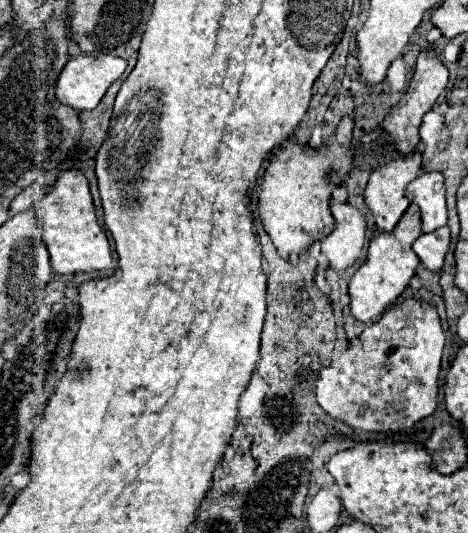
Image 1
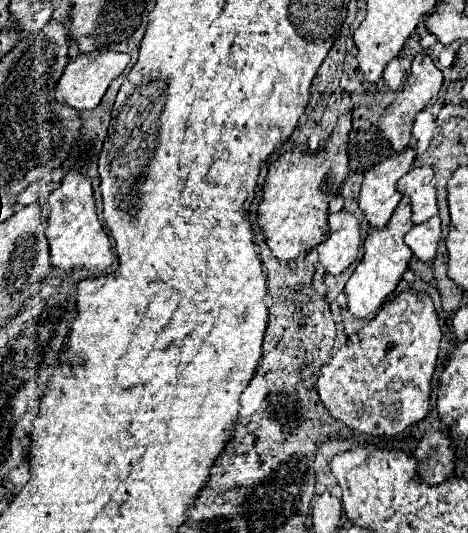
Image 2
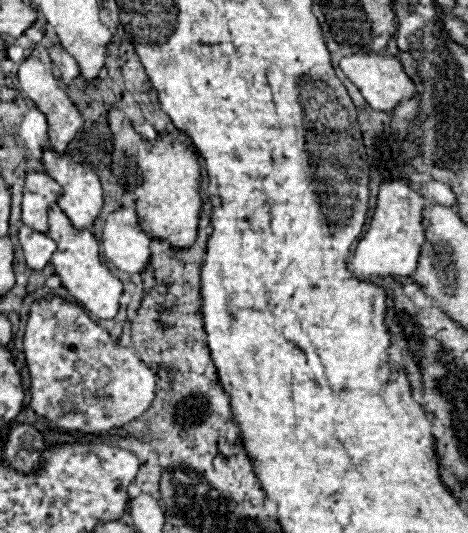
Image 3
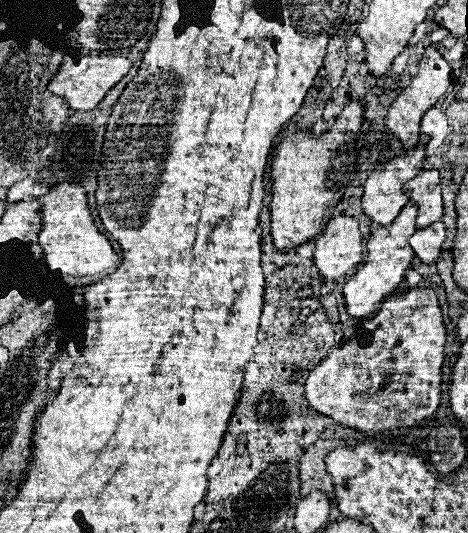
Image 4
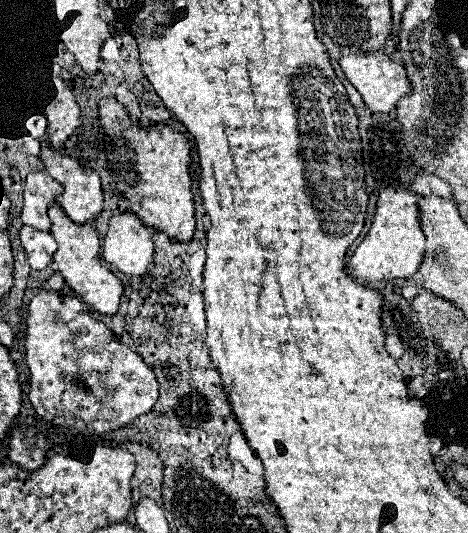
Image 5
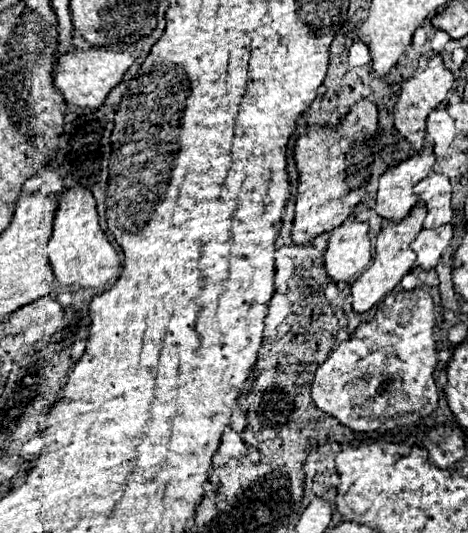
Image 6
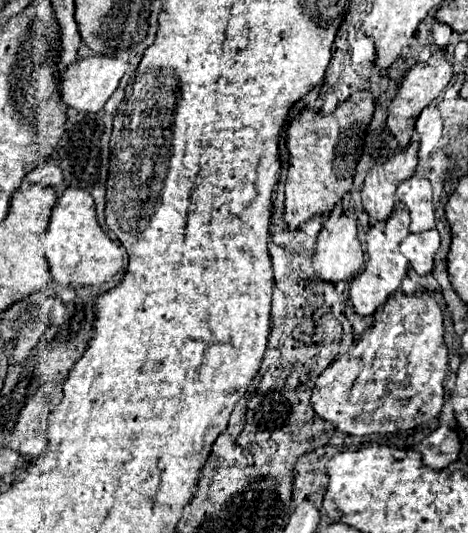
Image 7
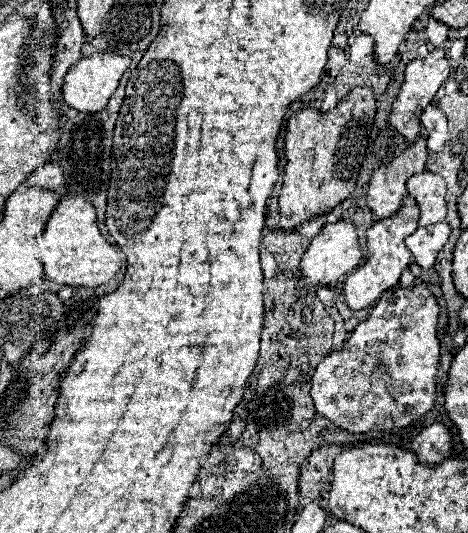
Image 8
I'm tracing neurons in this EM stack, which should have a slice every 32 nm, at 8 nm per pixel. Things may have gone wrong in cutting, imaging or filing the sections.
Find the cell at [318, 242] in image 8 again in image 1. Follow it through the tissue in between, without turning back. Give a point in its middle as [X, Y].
[342, 248]

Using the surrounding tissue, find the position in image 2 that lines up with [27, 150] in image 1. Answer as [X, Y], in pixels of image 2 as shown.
[32, 150]

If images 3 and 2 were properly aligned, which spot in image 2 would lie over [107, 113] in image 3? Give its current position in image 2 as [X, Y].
[356, 114]

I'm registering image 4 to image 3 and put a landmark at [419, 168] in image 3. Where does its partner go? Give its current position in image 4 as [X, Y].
[41, 169]

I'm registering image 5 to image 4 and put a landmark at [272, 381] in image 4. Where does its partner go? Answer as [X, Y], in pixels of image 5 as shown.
[190, 381]

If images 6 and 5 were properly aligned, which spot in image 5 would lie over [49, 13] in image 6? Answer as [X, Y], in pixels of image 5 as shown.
[409, 22]

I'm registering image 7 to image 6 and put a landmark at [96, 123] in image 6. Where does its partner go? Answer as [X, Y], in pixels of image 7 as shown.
[95, 127]

